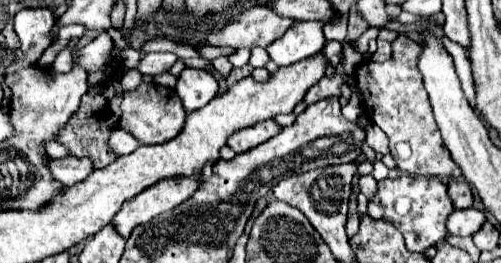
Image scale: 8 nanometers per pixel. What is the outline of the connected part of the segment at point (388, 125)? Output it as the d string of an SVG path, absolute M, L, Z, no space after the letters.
M399 34L393 42L393 56L387 62L363 62L355 70L357 86L365 102L365 114L387 134L391 156L401 172L409 176L437 176L441 180L459 178L461 170L451 160L449 150L443 146L439 126L435 126L431 104L417 70L417 56L419 46L409 36Z

